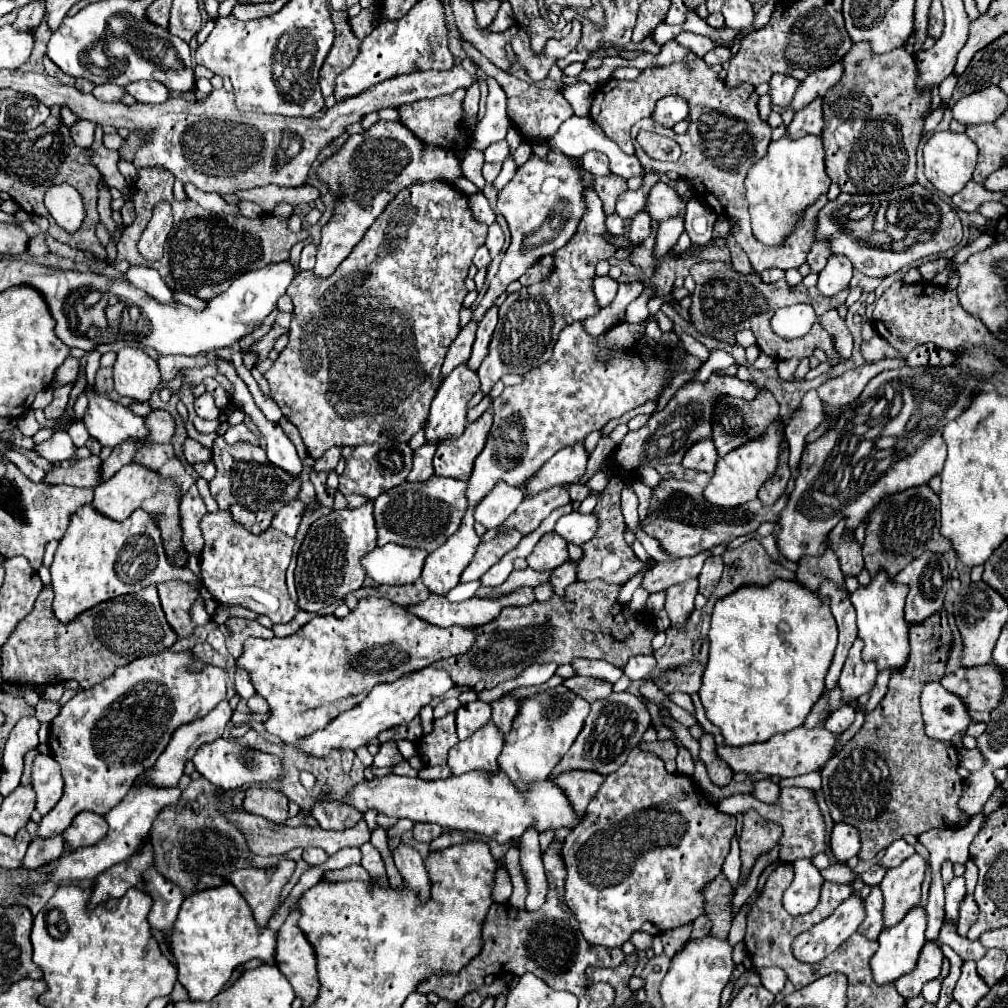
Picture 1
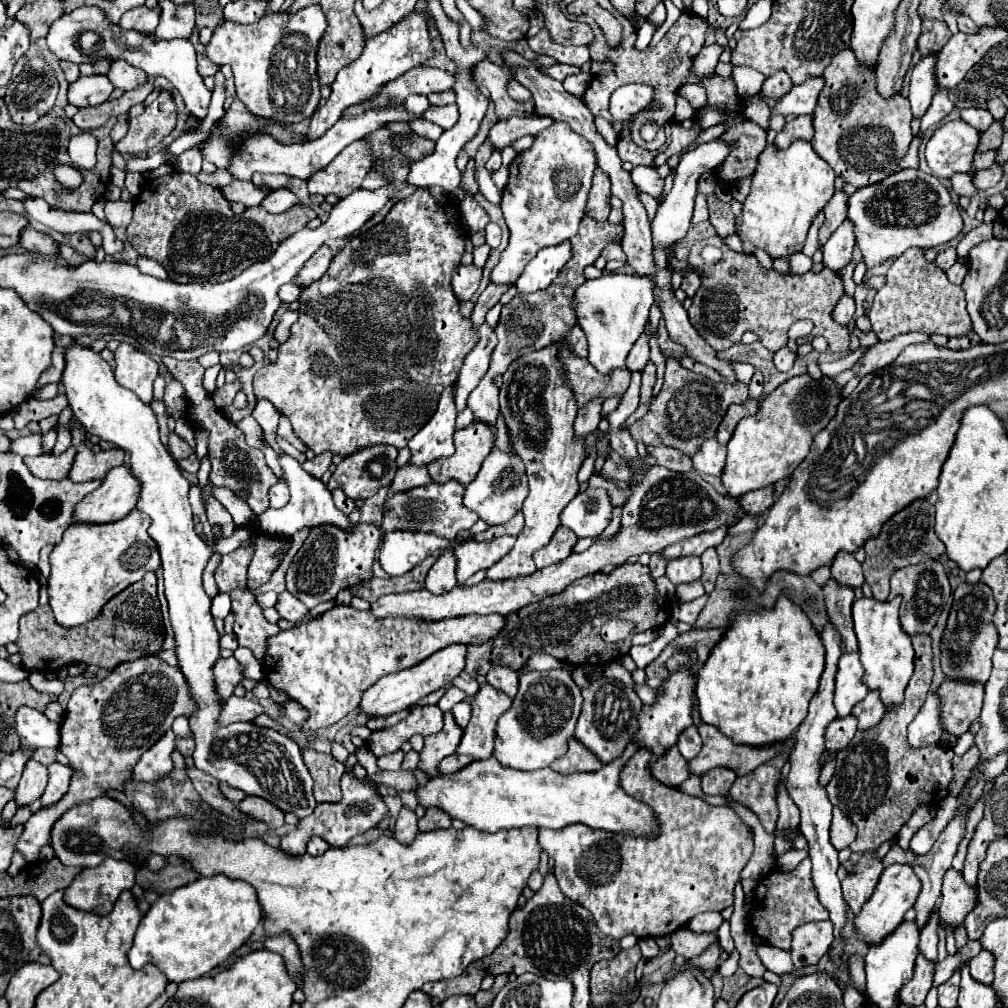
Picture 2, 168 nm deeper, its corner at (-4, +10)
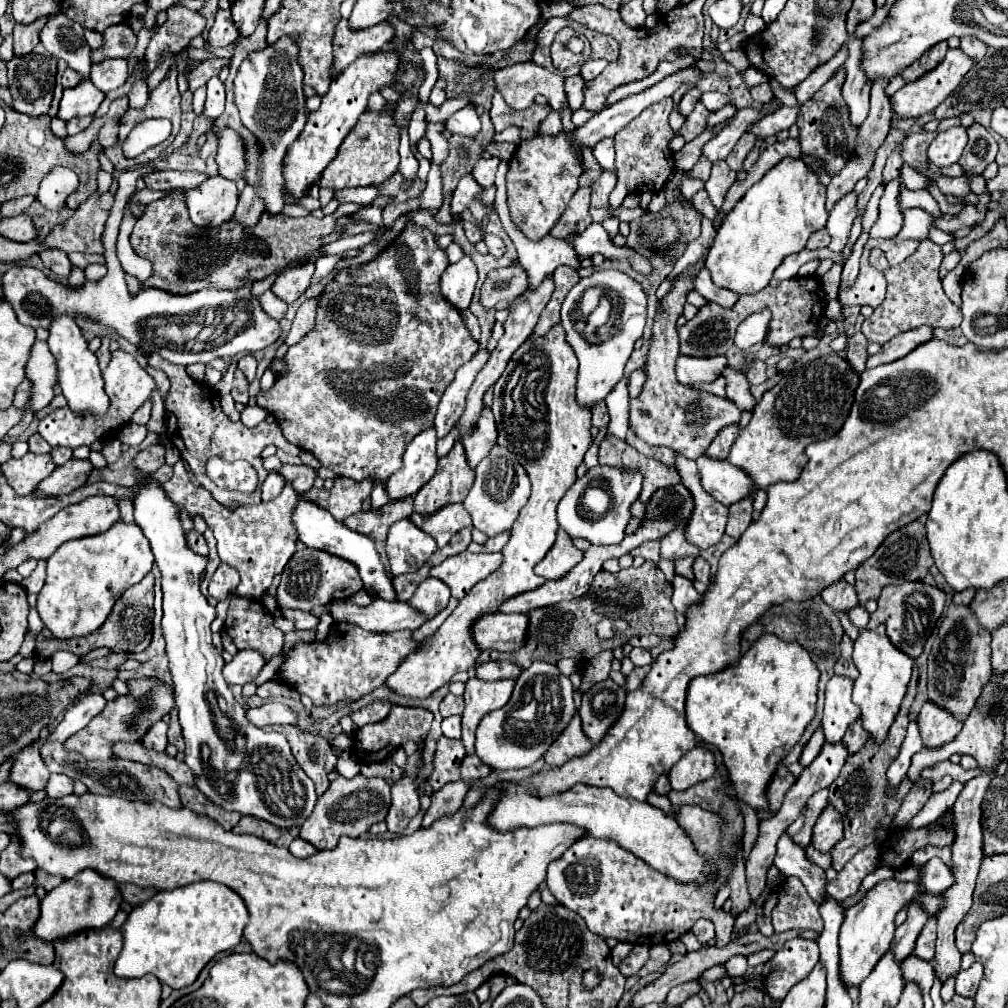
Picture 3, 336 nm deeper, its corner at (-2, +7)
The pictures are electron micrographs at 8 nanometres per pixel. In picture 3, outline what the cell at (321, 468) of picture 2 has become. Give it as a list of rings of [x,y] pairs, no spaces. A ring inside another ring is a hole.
[[[284,464],[280,468],[280,476],[286,482],[290,482],[298,494],[304,494],[306,490],[310,490],[316,480],[316,472],[304,464]]]

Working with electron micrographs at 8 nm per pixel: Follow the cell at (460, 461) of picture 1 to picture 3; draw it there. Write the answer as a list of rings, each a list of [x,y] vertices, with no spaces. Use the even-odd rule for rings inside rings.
[[[454,444],[454,448],[438,460],[436,476],[414,496],[414,512],[422,516],[430,516],[440,508],[462,502],[474,480],[474,470],[468,470],[464,462],[462,444]]]

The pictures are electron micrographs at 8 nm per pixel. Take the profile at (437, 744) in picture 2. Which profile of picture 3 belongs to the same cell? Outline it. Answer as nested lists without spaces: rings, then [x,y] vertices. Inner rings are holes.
[[[442,736],[438,740],[438,750],[434,756],[434,772],[428,778],[428,784],[438,790],[452,780],[460,780],[460,764],[466,756],[464,744],[460,740],[450,740]]]

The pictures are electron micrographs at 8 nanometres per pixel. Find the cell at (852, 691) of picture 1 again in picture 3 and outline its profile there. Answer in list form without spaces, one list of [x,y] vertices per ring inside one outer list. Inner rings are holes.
[[[832,676],[826,684],[826,702],[824,702],[824,718],[822,730],[826,742],[838,744],[842,742],[848,726],[858,720],[860,708],[852,702],[852,680],[842,676]]]

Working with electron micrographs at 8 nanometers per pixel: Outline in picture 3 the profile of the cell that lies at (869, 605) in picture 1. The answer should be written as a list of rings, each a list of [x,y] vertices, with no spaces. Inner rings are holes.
[[[880,624],[876,630],[866,630],[866,628],[860,630],[858,640],[854,642],[854,664],[858,668],[858,678],[854,682],[852,700],[860,708],[860,720],[864,730],[872,736],[876,744],[882,744],[906,696],[908,682],[912,678],[914,660],[904,656],[902,652],[896,652],[896,648],[888,644],[884,624]]]

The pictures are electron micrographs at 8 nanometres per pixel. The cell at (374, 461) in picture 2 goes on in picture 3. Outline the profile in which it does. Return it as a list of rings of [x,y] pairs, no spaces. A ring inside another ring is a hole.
[[[336,478],[332,490],[311,488],[302,496],[322,508],[326,508],[338,522],[344,522],[348,516],[360,512],[362,502],[372,492],[372,480],[352,482],[348,478]]]

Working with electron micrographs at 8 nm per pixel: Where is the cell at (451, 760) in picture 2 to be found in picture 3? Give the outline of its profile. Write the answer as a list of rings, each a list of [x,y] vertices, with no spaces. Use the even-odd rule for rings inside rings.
[[[466,756],[464,764],[460,766],[462,772],[462,780],[472,782],[472,780],[480,780],[484,776],[488,776],[492,772],[492,768],[488,768],[478,756]]]

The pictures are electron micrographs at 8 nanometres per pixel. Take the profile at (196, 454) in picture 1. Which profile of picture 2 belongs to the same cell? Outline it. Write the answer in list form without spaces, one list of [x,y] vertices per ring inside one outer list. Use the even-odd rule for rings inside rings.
[[[170,433],[168,443],[170,443],[170,453],[172,453],[174,459],[186,459],[194,453],[194,449],[182,437],[178,437],[176,433]]]

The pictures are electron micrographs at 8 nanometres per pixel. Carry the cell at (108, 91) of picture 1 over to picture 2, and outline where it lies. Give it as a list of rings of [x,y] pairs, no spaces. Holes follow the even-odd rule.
[[[92,75],[92,77],[80,77],[70,85],[68,101],[76,107],[90,107],[104,103],[110,93],[114,91],[112,81],[106,75]]]

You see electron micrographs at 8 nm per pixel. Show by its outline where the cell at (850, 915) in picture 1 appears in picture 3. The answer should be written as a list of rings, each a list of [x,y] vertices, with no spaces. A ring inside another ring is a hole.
[[[792,938],[764,964],[762,986],[772,1000],[782,1002],[790,988],[806,978],[818,962],[818,948],[814,940]]]

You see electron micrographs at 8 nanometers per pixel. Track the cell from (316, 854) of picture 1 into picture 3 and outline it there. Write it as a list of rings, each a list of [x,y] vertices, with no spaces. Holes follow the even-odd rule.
[[[302,838],[292,840],[292,844],[288,846],[288,850],[290,850],[290,852],[296,856],[296,858],[310,858],[312,854],[316,854],[316,852],[318,852],[316,848],[312,848],[312,844],[304,842]]]

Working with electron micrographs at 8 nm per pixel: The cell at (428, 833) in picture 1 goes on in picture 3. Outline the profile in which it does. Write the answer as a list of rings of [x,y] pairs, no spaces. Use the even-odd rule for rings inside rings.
[[[456,780],[456,782],[448,782],[444,788],[432,792],[432,804],[428,808],[428,812],[424,814],[422,826],[430,826],[434,820],[442,818],[444,814],[454,814],[460,810],[464,796],[468,794],[470,784],[464,780]]]

